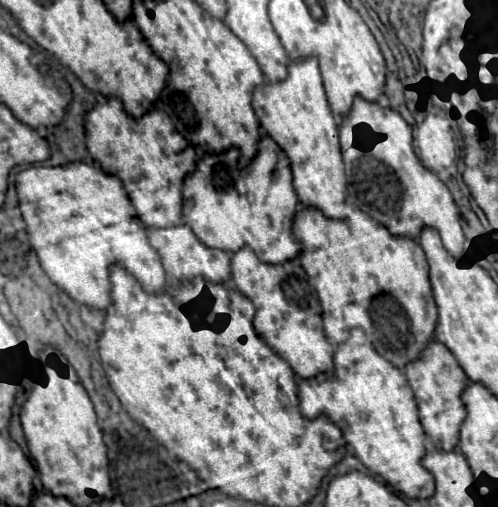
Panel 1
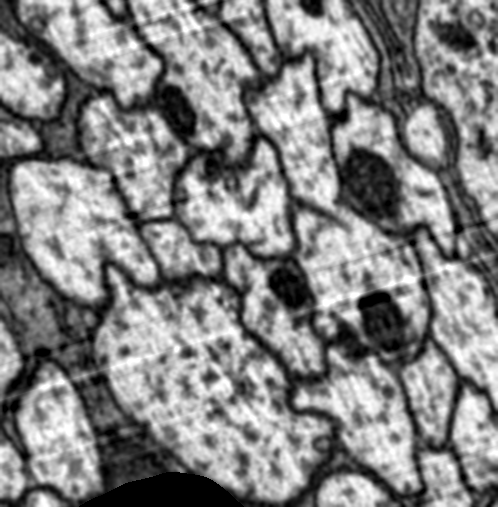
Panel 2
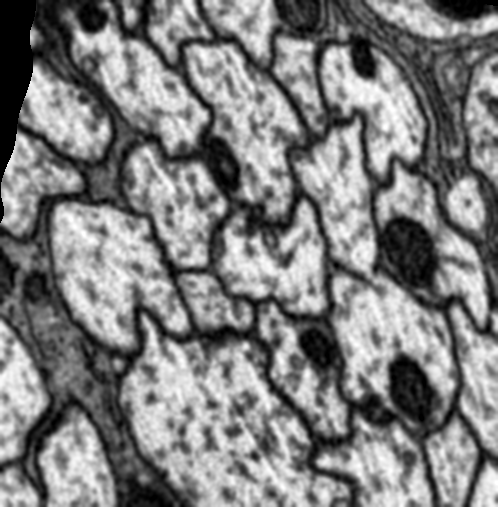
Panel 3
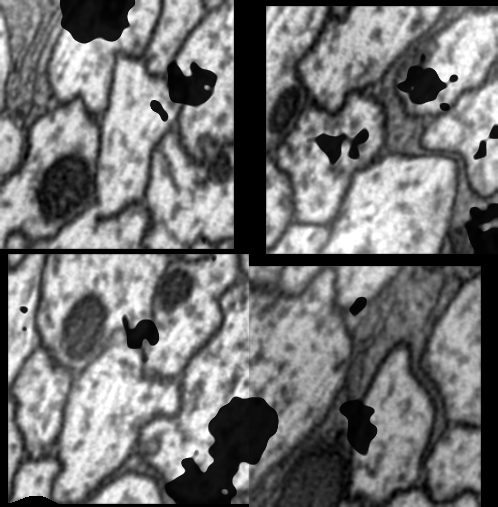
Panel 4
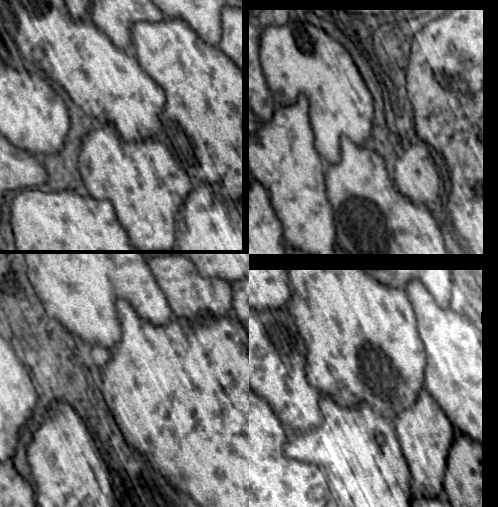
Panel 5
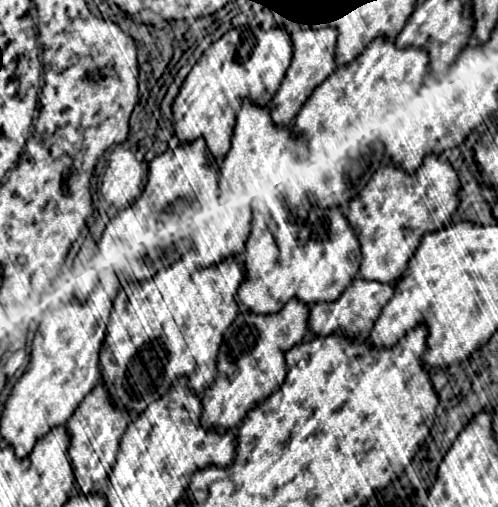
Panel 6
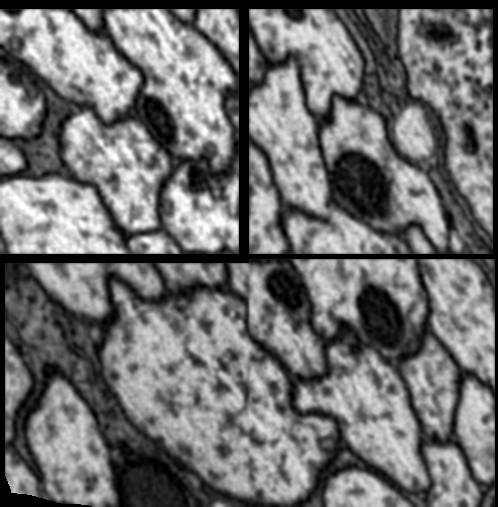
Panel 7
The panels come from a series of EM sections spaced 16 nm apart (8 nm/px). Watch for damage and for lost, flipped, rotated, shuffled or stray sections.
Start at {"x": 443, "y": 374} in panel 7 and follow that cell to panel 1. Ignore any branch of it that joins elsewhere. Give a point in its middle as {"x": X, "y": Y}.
{"x": 438, "y": 381}

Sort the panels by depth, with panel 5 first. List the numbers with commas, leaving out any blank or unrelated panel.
5, 3, 2, 7, 6, 4, 1

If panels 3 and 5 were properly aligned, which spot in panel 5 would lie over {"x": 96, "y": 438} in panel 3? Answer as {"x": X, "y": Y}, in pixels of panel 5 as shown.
{"x": 83, "y": 428}

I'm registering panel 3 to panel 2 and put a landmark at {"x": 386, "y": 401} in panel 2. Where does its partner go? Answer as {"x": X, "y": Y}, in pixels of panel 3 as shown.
{"x": 407, "y": 467}

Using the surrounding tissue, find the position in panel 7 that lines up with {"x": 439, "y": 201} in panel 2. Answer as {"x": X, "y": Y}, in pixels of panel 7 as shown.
{"x": 431, "y": 200}

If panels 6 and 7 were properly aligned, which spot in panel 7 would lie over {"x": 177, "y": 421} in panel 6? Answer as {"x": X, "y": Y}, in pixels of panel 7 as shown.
{"x": 349, "y": 366}

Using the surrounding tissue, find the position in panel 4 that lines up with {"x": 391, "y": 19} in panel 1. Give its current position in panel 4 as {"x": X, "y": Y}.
{"x": 40, "y": 20}

